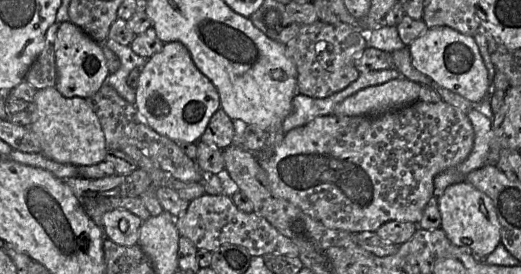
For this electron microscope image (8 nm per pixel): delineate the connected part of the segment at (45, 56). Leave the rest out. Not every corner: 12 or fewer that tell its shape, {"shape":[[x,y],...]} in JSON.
{"shape":[[59,25],[47,29],[44,48],[25,75],[36,90],[55,87],[54,45]]}

